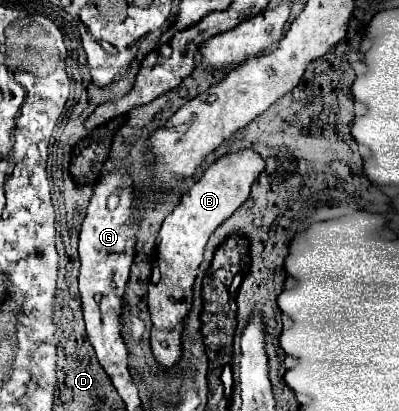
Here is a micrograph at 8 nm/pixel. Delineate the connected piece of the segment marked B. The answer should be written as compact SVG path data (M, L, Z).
M241 150L239 154L227 154L219 158L203 176L183 194L179 206L165 218L157 236L157 266L161 278L157 284L149 284L149 314L151 314L151 352L159 366L171 368L181 358L181 334L185 316L193 302L193 282L197 268L203 262L203 250L213 230L225 222L247 198L255 178L263 172L265 162L253 150Z

